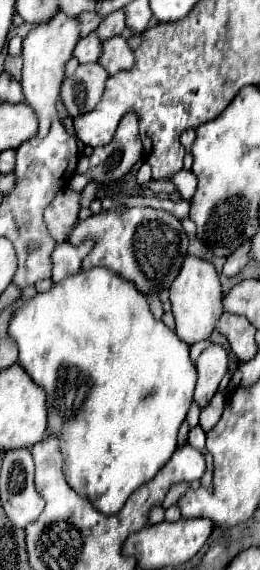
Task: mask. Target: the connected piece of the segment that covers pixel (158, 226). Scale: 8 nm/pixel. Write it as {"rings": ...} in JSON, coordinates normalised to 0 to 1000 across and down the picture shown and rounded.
{"rings":[[[573,363],[519,367],[419,367],[373,377],[350,377],[327,388],[288,391],[273,412],[258,412],[258,426],[296,430],[327,419],[365,419],[365,433],[319,454],[319,472],[412,468],[473,489],[527,500],[527,507],[558,518],[612,514],[650,507],[665,489],[681,486],[704,454],[719,451],[727,419],[665,377],[635,370],[596,370]]]}

